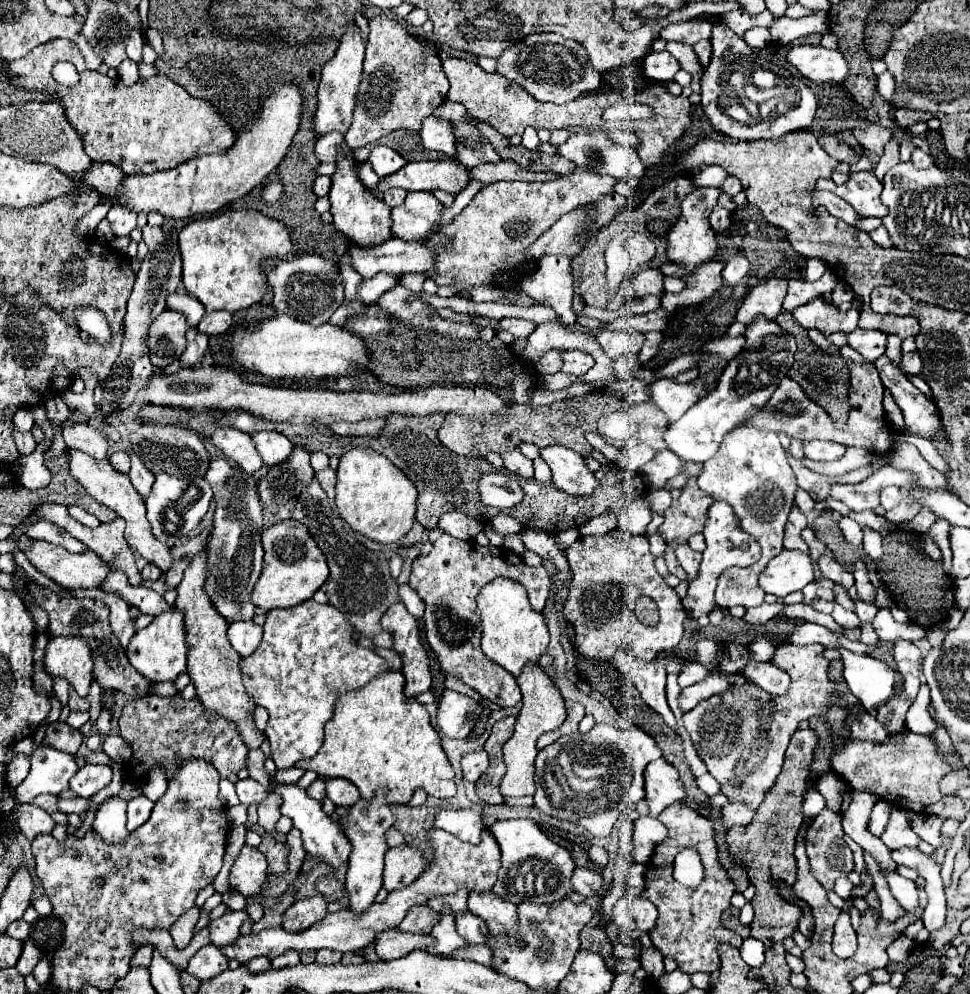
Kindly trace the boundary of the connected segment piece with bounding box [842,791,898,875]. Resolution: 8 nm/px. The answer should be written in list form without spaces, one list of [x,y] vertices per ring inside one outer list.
[[[852,791],[850,809],[846,813],[842,813],[842,829],[860,847],[864,847],[864,851],[868,851],[874,857],[874,861],[880,867],[880,873],[886,875],[886,873],[896,871],[898,865],[892,861],[892,851],[882,843],[882,839],[868,831],[870,813],[872,813],[872,807],[876,805],[876,801],[878,801],[878,797],[874,797],[872,793]]]

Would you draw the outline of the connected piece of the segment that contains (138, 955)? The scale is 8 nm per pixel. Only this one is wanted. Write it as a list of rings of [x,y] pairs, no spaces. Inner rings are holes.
[[[144,945],[140,947],[136,953],[134,953],[134,959],[132,959],[132,967],[148,967],[150,961],[152,961],[152,955],[154,955],[154,949],[150,945]]]

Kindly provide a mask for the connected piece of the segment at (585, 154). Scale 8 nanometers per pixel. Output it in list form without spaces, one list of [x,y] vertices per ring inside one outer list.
[[[574,133],[566,143],[558,145],[558,153],[576,167],[584,167],[598,175],[610,175],[624,181],[644,177],[644,165],[636,149],[612,143],[602,133]]]

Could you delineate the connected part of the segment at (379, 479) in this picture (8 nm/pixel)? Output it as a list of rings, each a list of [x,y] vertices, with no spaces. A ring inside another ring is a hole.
[[[350,449],[336,469],[336,507],[340,517],[360,535],[376,543],[398,543],[414,525],[416,487],[386,457],[370,449]]]

